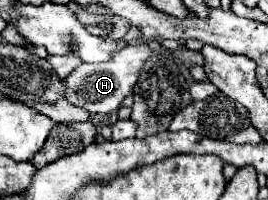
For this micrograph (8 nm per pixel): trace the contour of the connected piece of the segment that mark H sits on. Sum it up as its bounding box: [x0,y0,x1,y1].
[63,43,153,115]

